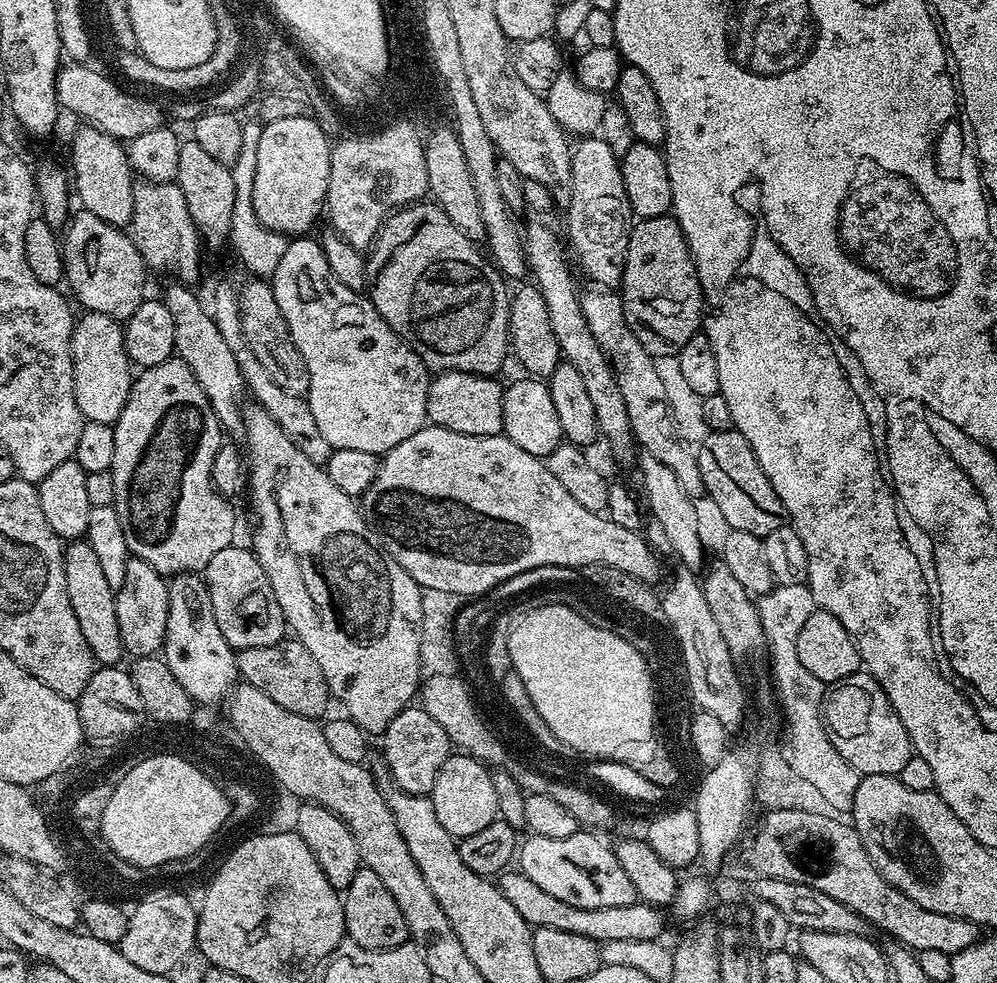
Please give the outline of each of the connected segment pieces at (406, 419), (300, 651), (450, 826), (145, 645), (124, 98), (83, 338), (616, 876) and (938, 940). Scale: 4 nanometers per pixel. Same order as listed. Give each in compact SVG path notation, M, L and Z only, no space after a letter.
M305 234L289 239L286 254L282 254L270 277L274 298L278 298L278 310L282 310L286 326L290 326L290 338L294 338L294 346L298 346L306 362L306 370L310 374L306 399L310 414L314 414L314 422L318 422L318 431L322 438L326 438L329 449L366 450L379 457L425 427L430 369L387 324L382 314L378 314L364 292L350 290L350 286L342 286L342 282L334 278L330 265L326 263L323 243L312 238Z
M295 638L279 640L274 646L239 649L236 652L236 670L243 683L262 690L266 698L278 702L278 706L290 710L290 714L302 714L316 720L325 715L323 712L330 705L328 683L322 669L318 662L314 662L314 654L310 654L310 650Z
M467 754L449 755L442 770L438 770L438 778L430 795L438 822L442 822L450 835L457 838L486 830L486 826L490 826L490 822L497 820L500 815L492 772L481 761Z
M135 558L126 562L126 579L122 586L116 589L116 609L118 610L118 630L122 630L122 642L124 651L129 657L139 658L141 656L155 656L163 649L166 638L166 616L168 614L168 580L149 566Z
M68 62L61 67L56 79L56 97L65 113L81 116L85 125L102 130L121 142L138 138L138 134L146 134L146 130L154 130L165 123L154 101L119 88L106 73L88 66L84 62Z
M85 311L72 329L74 398L85 421L115 425L128 401L134 379L134 365L128 359L121 321L106 314Z
M577 830L570 838L542 838L529 835L528 841L518 848L518 868L530 882L536 883L546 894L558 898L558 902L570 902L570 906L578 906L586 910L602 910L610 906L630 906L637 903L638 897L626 870L622 870L622 862L618 862L615 851L599 840L599 835L588 830Z
M774 809L763 814L748 844L748 864L756 874L814 886L814 890L822 890L834 902L842 902L842 906L854 910L865 925L873 924L878 931L893 936L895 943L915 953L942 950L942 954L953 956L981 939L981 929L974 922L934 914L934 910L910 902L902 890L890 886L874 866L870 854L866 854L866 846L851 823L803 810Z

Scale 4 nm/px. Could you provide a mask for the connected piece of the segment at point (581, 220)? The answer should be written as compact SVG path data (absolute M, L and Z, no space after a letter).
M584 138L577 144L580 145L572 148L572 196L566 205L569 240L567 243L570 245L571 255L572 252L576 255L581 270L592 279L589 281L593 285L612 290L619 285L624 273L632 207L628 205L626 198L626 186L622 182L620 173L620 160L616 158L606 142L601 138Z

